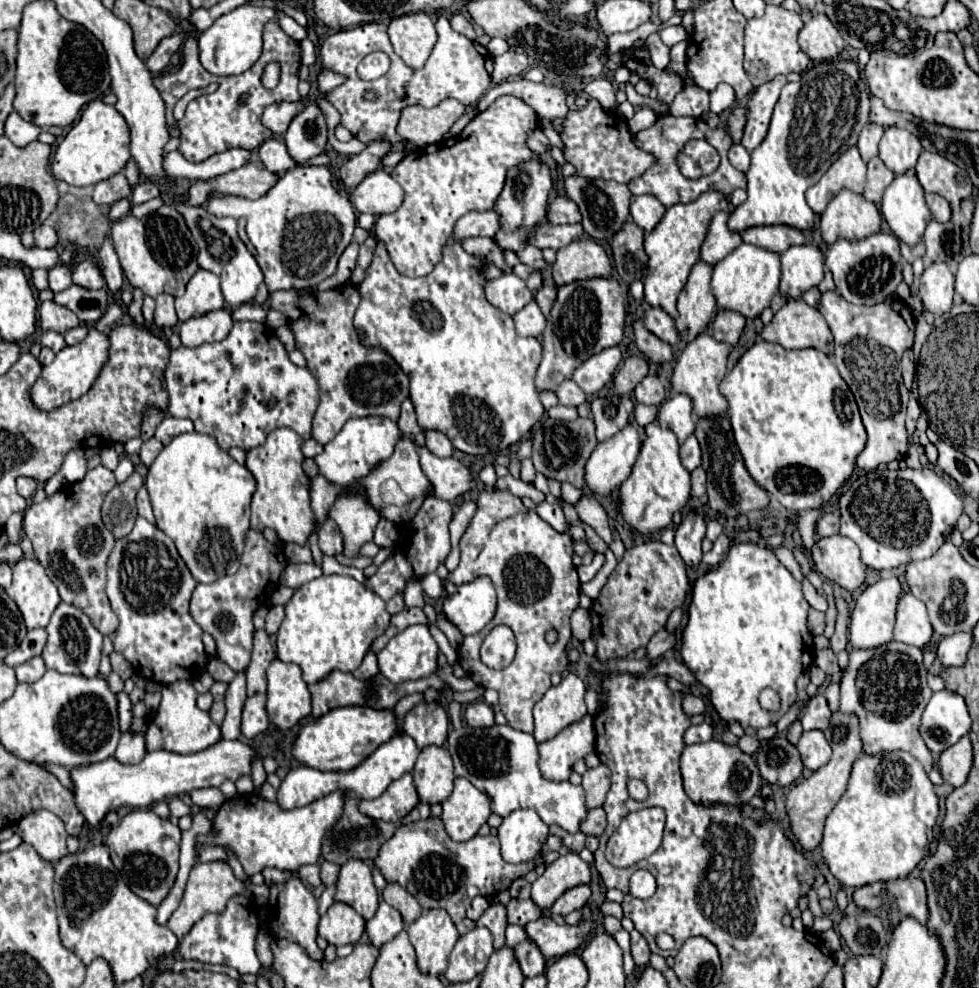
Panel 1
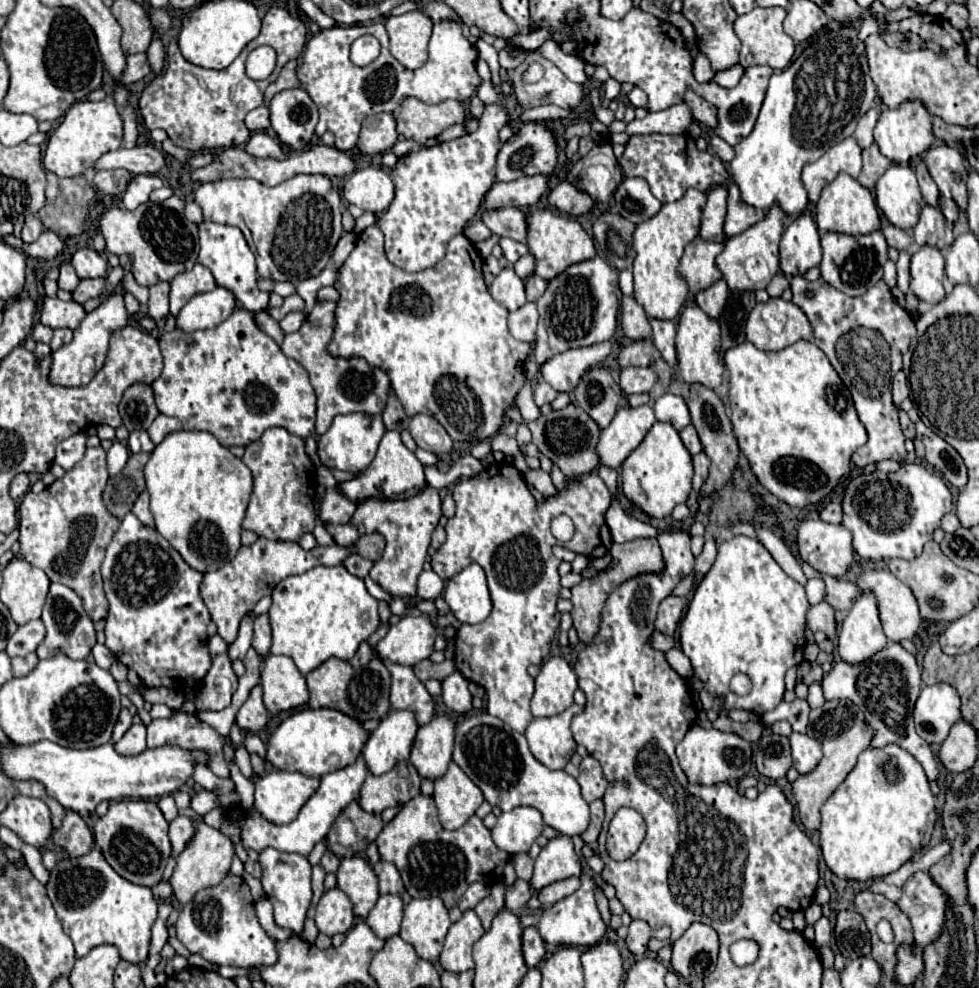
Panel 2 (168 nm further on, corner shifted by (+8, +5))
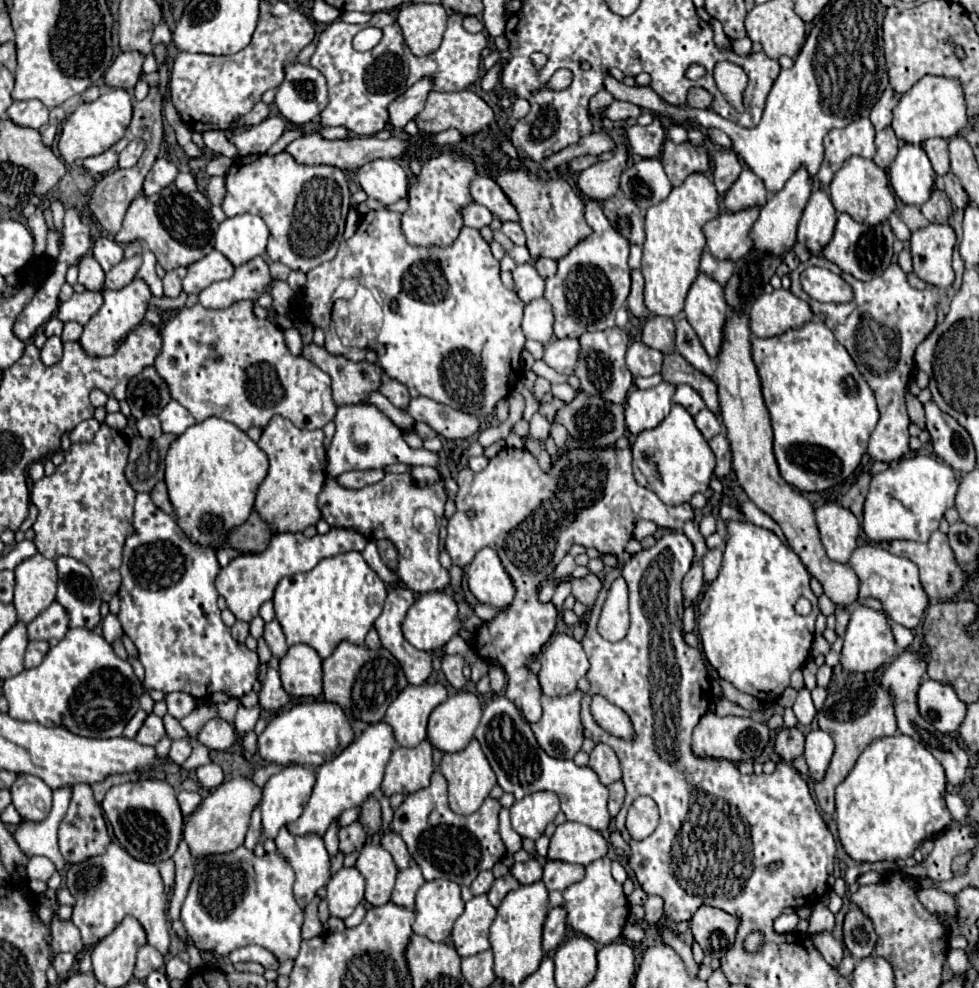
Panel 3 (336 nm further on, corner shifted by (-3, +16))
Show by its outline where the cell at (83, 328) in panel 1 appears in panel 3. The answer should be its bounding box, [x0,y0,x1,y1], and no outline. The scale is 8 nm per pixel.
[62,322,82,342]

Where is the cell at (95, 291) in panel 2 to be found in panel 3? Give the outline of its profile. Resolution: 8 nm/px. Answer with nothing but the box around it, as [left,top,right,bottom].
[104,256,142,290]

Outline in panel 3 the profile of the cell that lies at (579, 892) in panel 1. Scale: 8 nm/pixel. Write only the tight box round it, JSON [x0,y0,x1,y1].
[544,860,584,890]

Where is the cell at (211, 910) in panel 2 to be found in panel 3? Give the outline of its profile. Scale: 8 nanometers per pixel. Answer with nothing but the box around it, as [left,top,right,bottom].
[182,846,304,962]

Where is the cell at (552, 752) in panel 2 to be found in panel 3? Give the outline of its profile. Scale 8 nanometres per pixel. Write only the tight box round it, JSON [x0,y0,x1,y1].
[532,690,584,760]

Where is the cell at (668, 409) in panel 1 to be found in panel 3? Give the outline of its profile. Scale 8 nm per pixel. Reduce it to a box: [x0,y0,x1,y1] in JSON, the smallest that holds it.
[672,384,706,416]

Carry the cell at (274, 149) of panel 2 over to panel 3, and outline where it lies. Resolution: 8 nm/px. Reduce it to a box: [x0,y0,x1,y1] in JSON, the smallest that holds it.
[228,116,286,156]

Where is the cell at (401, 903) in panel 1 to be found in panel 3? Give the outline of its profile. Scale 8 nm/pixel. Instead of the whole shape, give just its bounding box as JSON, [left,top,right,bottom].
[382,832,410,870]

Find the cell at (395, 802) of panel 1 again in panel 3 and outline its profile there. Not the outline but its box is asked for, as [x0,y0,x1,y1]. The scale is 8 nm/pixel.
[380,740,432,798]

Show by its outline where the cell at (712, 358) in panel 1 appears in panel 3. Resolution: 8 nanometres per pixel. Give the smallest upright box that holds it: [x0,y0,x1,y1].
[684,272,728,360]

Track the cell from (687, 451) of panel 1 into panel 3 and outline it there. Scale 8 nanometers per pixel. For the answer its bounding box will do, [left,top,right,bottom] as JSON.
[694,408,722,440]

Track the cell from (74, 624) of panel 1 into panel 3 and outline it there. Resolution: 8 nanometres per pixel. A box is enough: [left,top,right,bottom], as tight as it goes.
[56,556,100,630]

